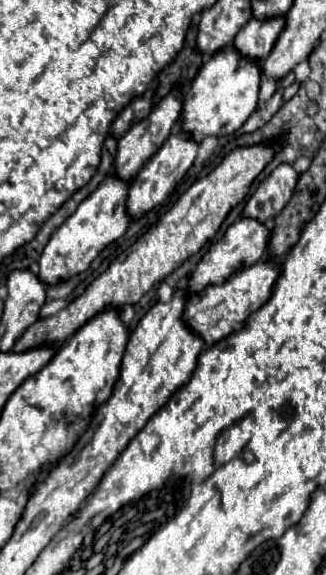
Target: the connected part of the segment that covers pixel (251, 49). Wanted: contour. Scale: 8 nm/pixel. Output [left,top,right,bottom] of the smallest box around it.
[233,17,285,59]

